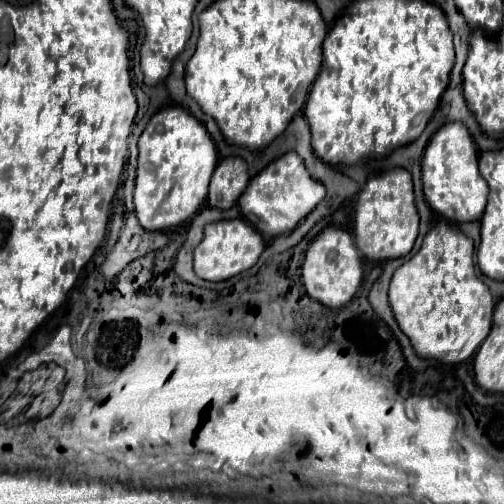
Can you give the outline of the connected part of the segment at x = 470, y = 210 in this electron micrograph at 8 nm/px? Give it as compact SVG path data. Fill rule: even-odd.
M461 122L445 124L429 140L423 154L421 170L423 170L425 200L437 214L457 224L481 218L487 204L487 184L479 176L477 148L473 144L473 138L469 136L469 130Z

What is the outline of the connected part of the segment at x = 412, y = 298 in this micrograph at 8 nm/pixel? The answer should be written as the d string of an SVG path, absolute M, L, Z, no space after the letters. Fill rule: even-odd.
M447 222L433 226L421 250L395 270L389 304L417 356L443 364L461 364L475 354L491 330L495 308L489 288L475 274L473 242Z

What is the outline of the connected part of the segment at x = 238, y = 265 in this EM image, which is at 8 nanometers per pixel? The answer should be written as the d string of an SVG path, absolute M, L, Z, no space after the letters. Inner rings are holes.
M245 220L215 222L205 228L205 236L193 252L193 268L199 278L209 282L221 282L231 276L237 276L243 270L249 270L263 250L265 250L263 236L255 228L249 228Z

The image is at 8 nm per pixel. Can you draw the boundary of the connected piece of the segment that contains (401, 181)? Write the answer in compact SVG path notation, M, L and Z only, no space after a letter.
M393 168L371 176L357 196L355 204L355 244L359 252L375 262L401 258L411 252L419 232L419 214L415 208L411 174L405 168Z

